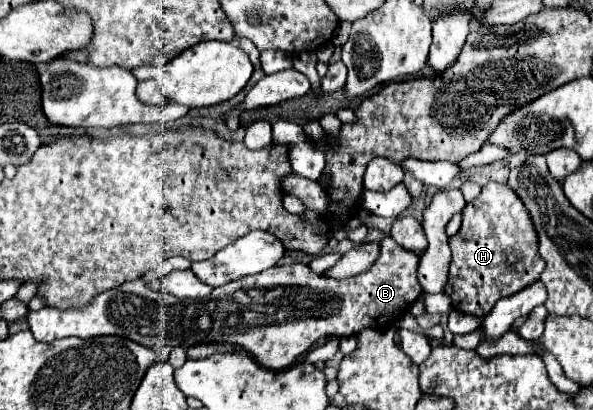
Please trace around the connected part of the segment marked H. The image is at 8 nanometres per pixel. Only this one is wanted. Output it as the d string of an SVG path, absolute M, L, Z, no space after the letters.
M487 183L479 197L463 209L463 225L457 235L449 237L453 253L449 281L445 293L453 301L453 309L477 317L485 317L501 297L509 297L535 283L545 267L537 253L537 235L519 197L511 187Z

